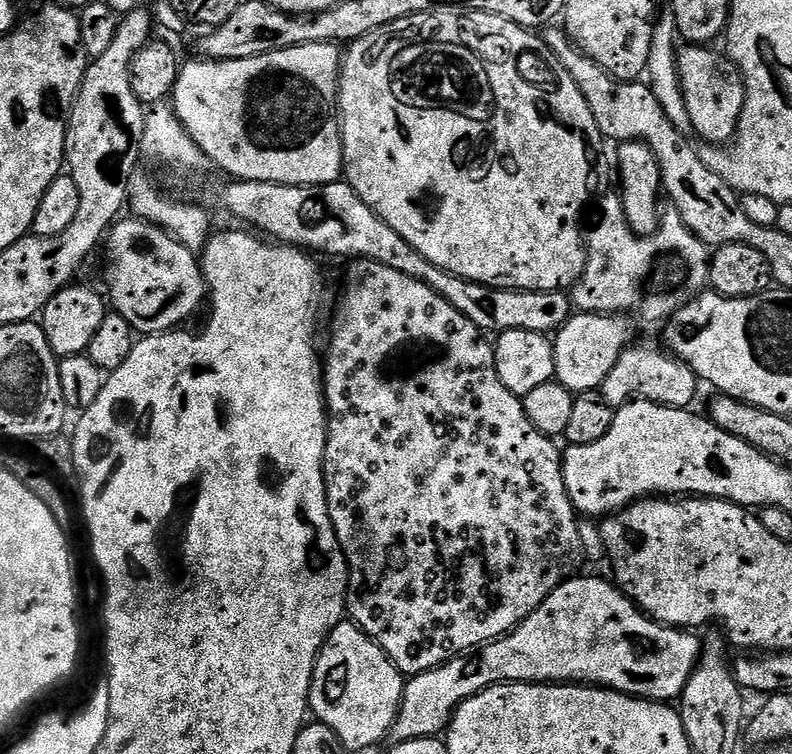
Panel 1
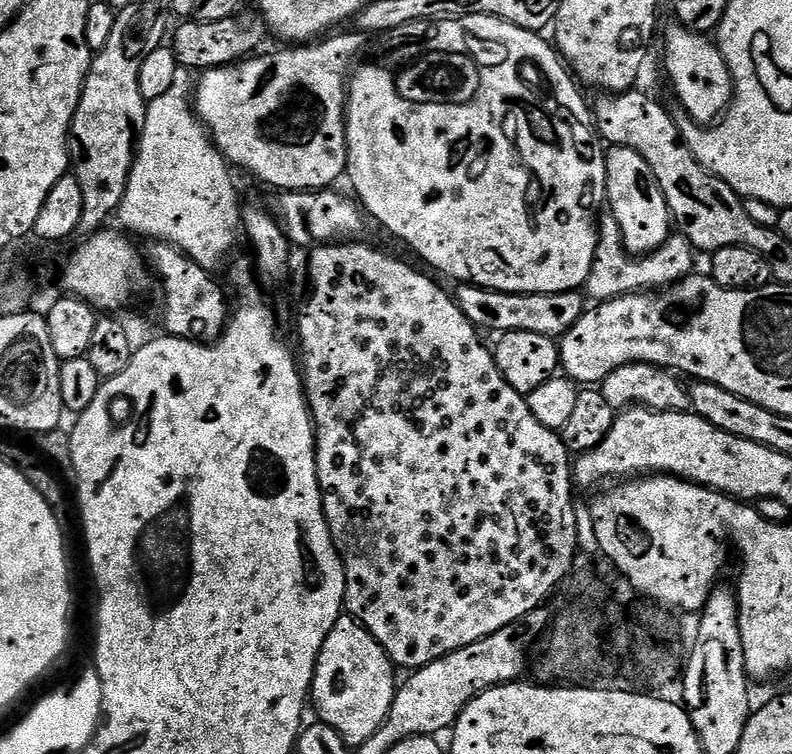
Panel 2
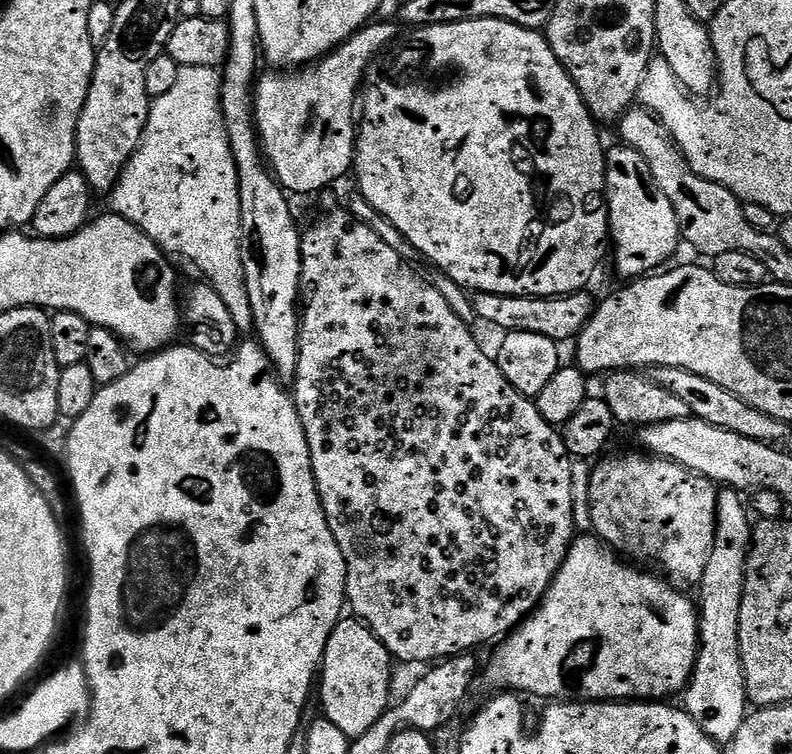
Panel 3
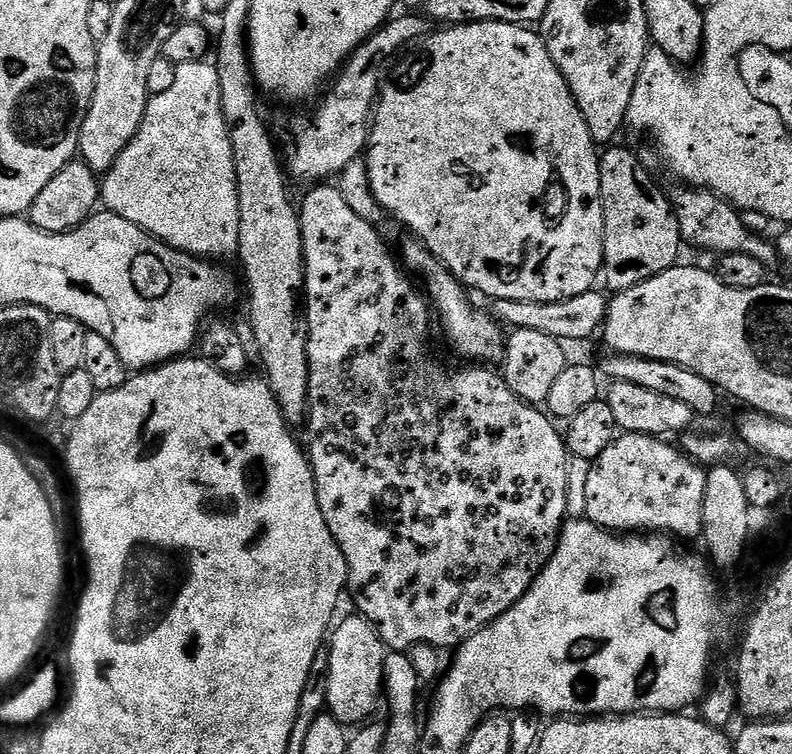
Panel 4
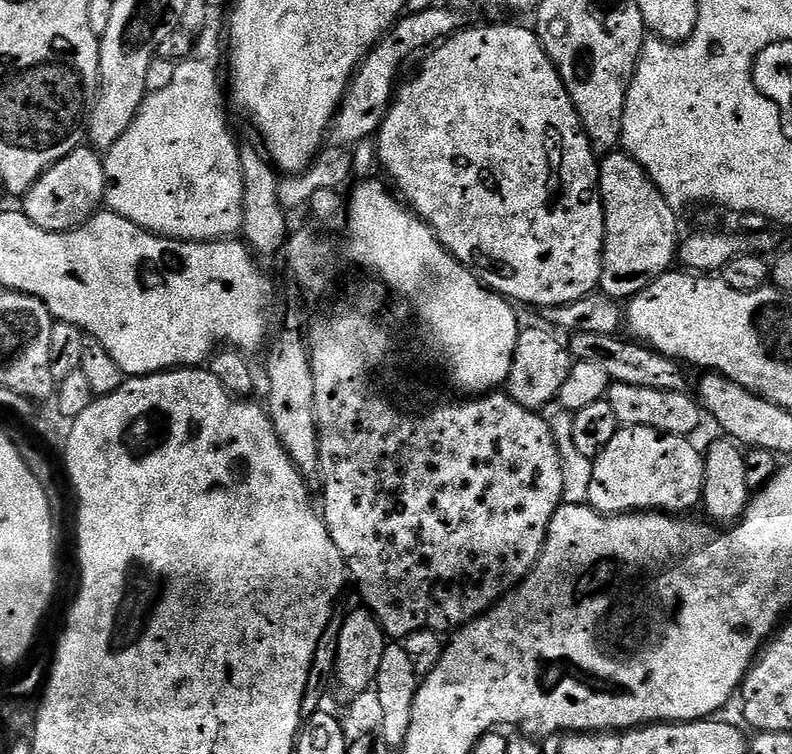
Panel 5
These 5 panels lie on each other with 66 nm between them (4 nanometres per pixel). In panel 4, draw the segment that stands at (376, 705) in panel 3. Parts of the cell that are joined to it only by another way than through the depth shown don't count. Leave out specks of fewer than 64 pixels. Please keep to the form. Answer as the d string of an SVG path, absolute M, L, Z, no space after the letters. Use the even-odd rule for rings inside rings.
M351 615L346 617L341 624L339 621L335 625L330 636L330 647L327 649L329 694L326 708L334 719L339 720L345 726L356 726L367 721L371 717L368 715L375 710L376 703L379 700L381 703L384 692L384 658L386 655L384 640L376 633L376 627L365 616Z

